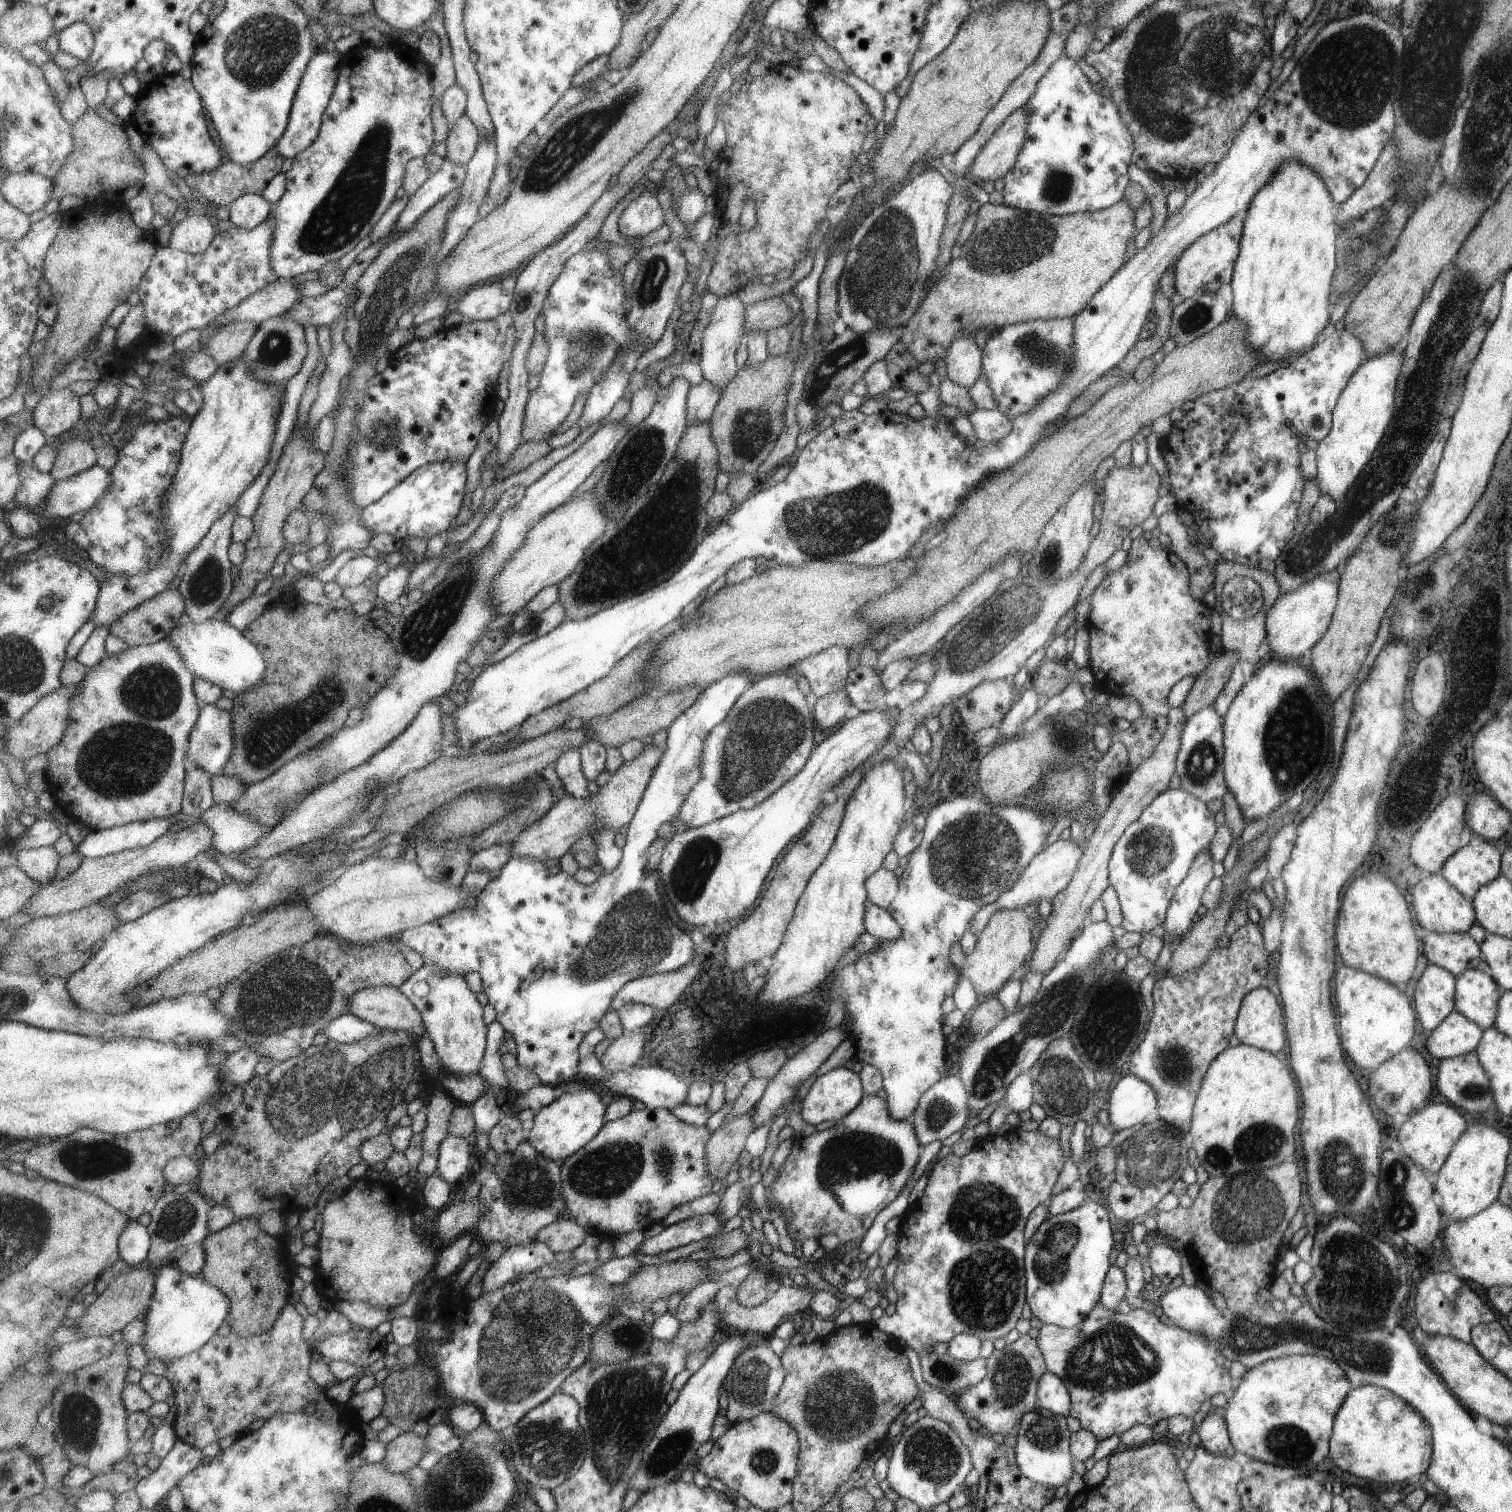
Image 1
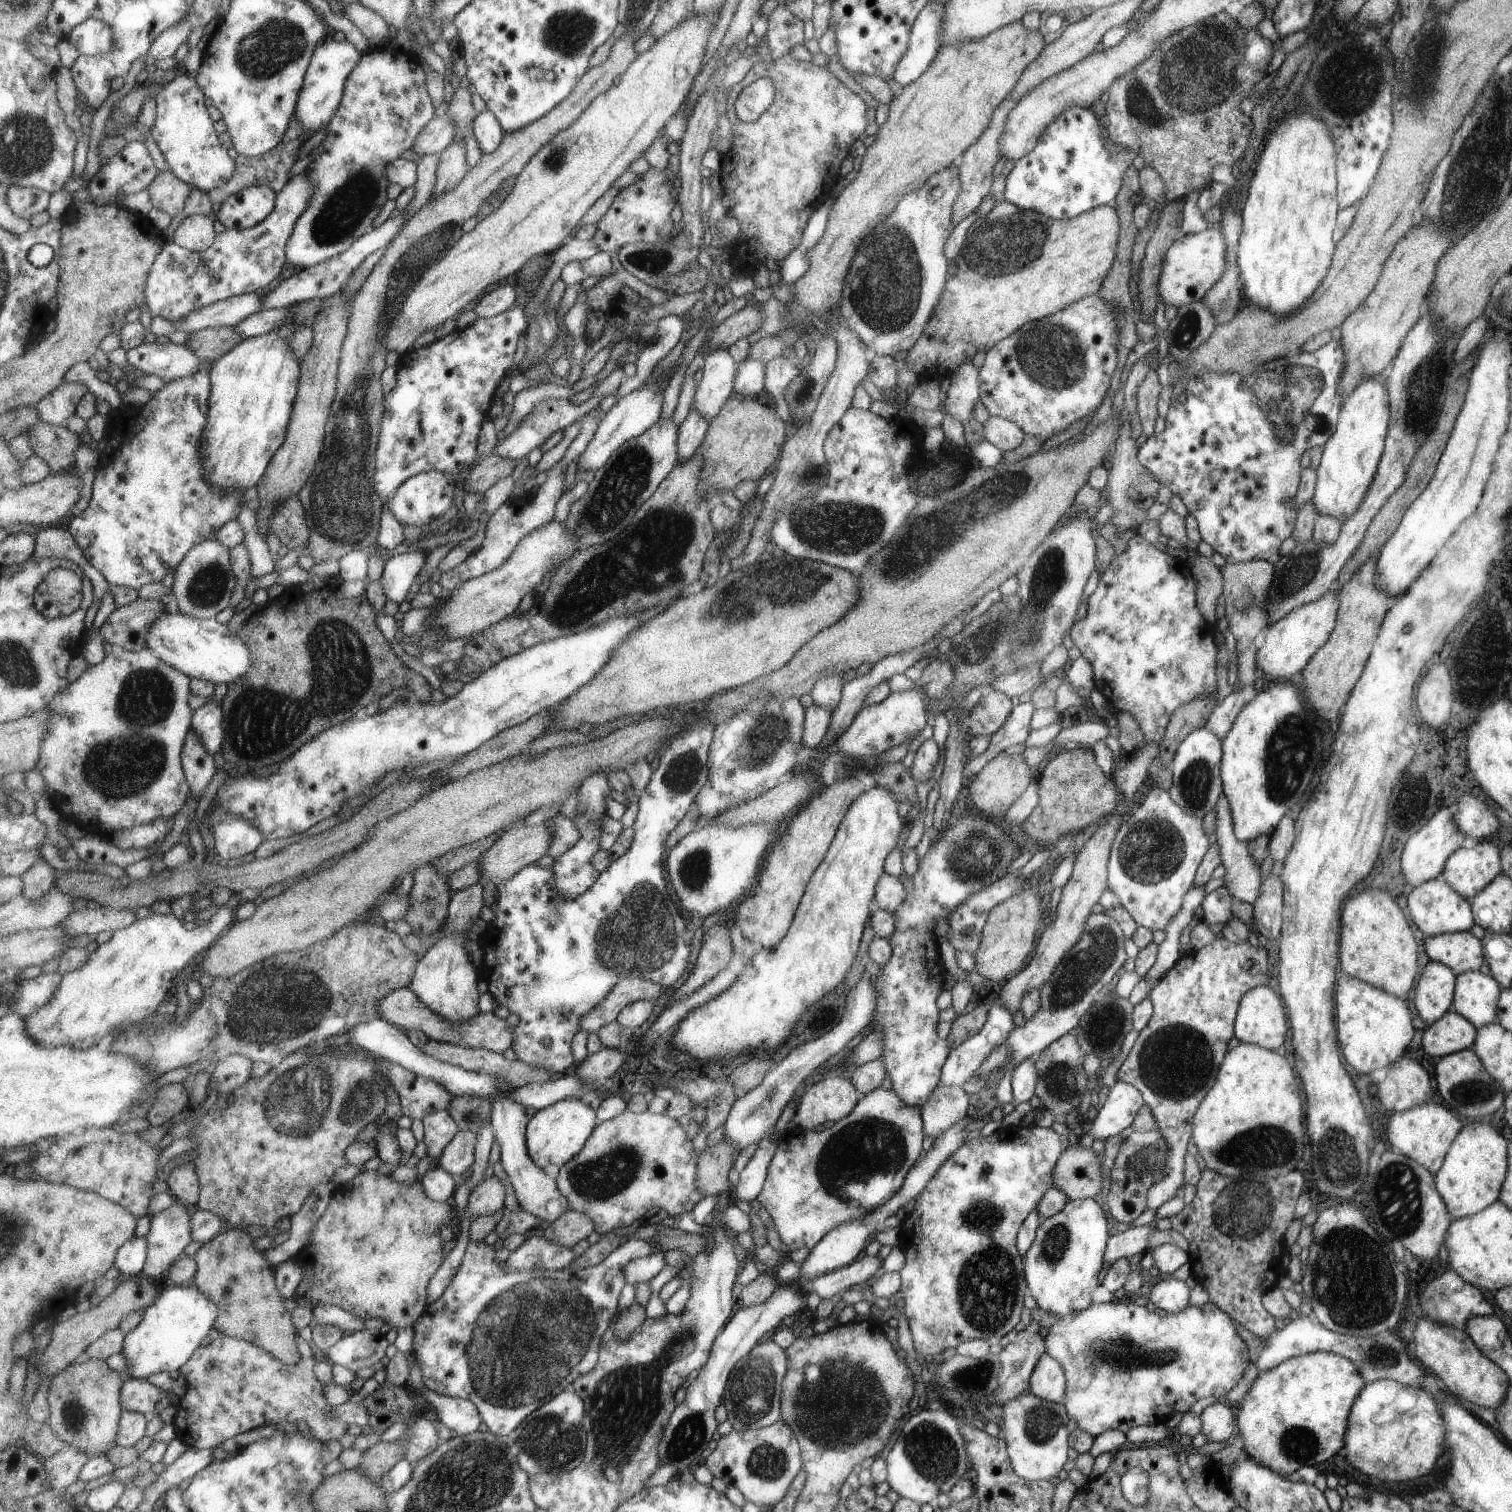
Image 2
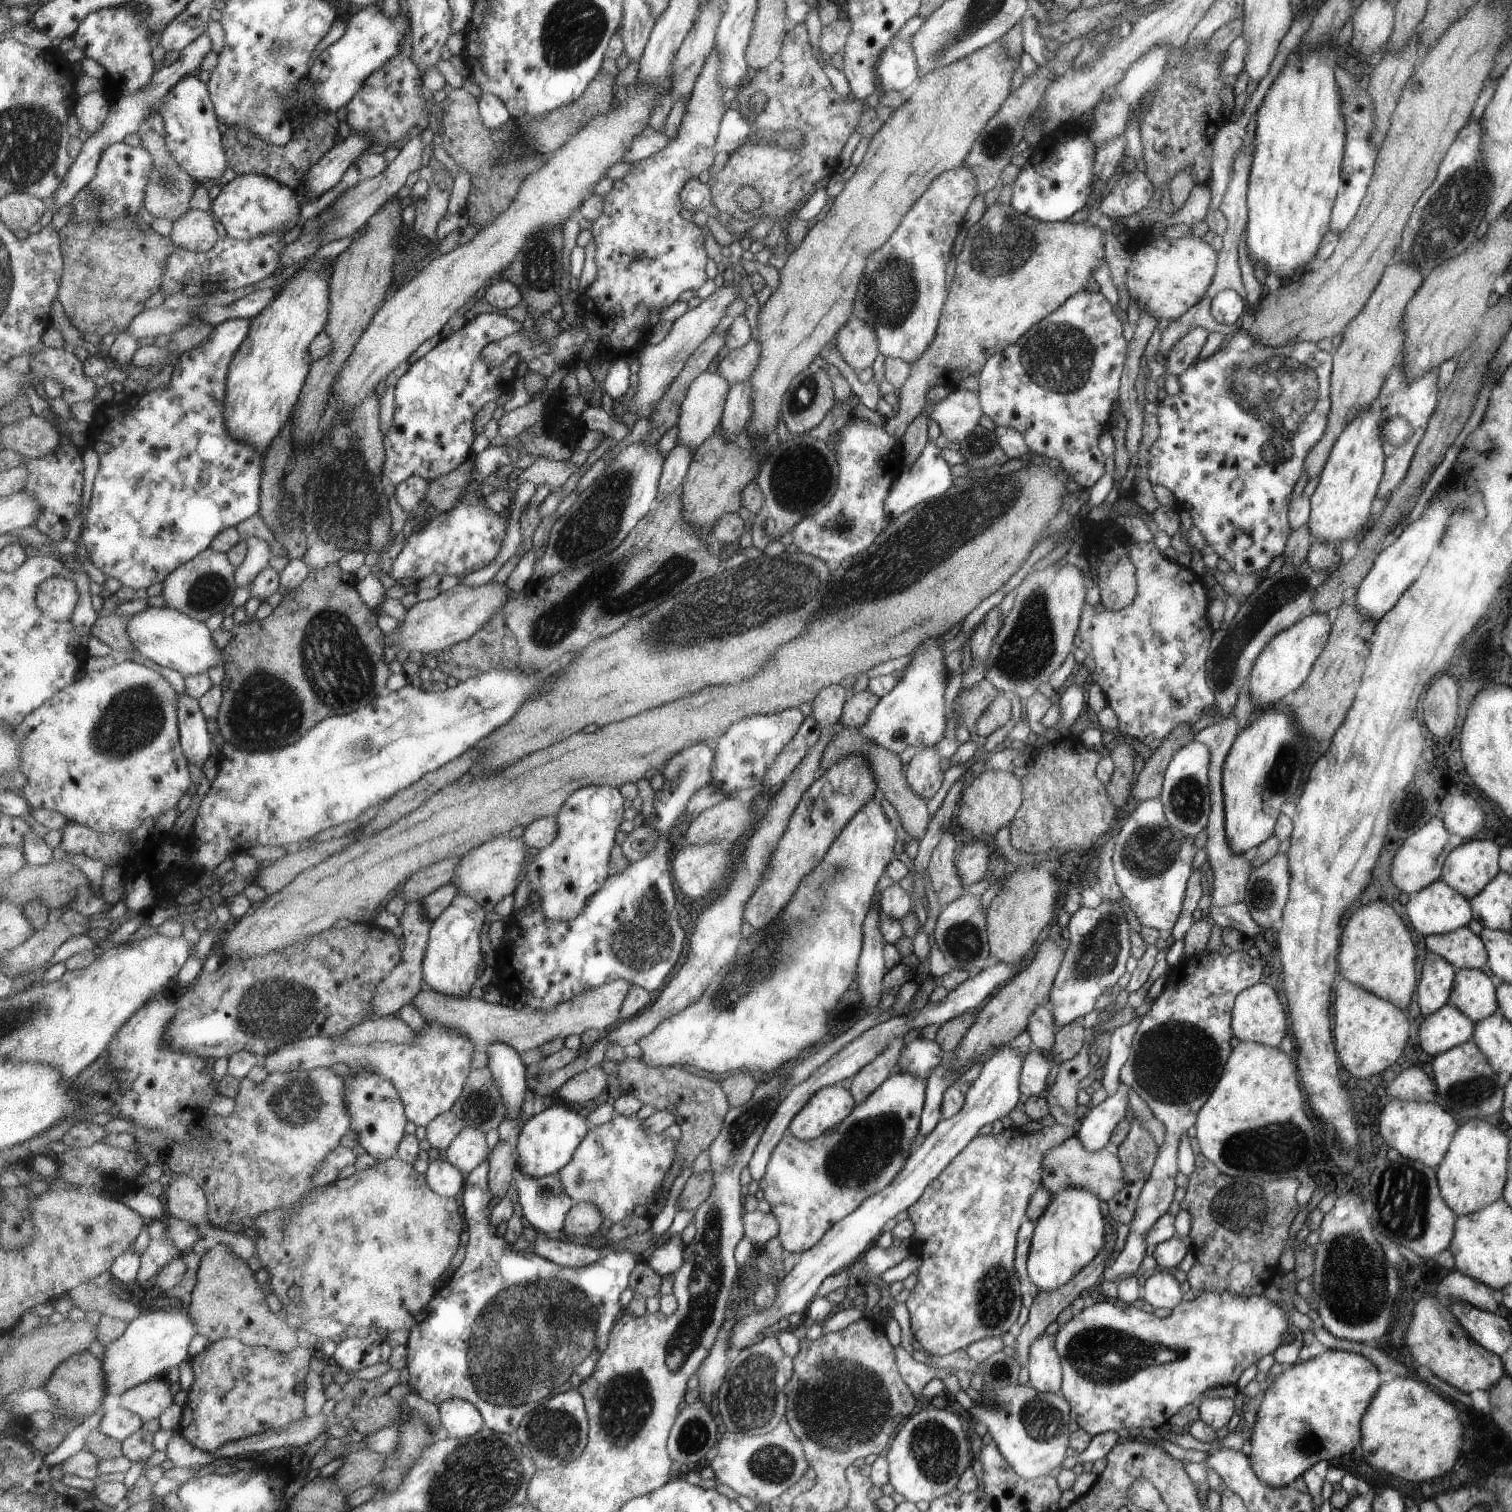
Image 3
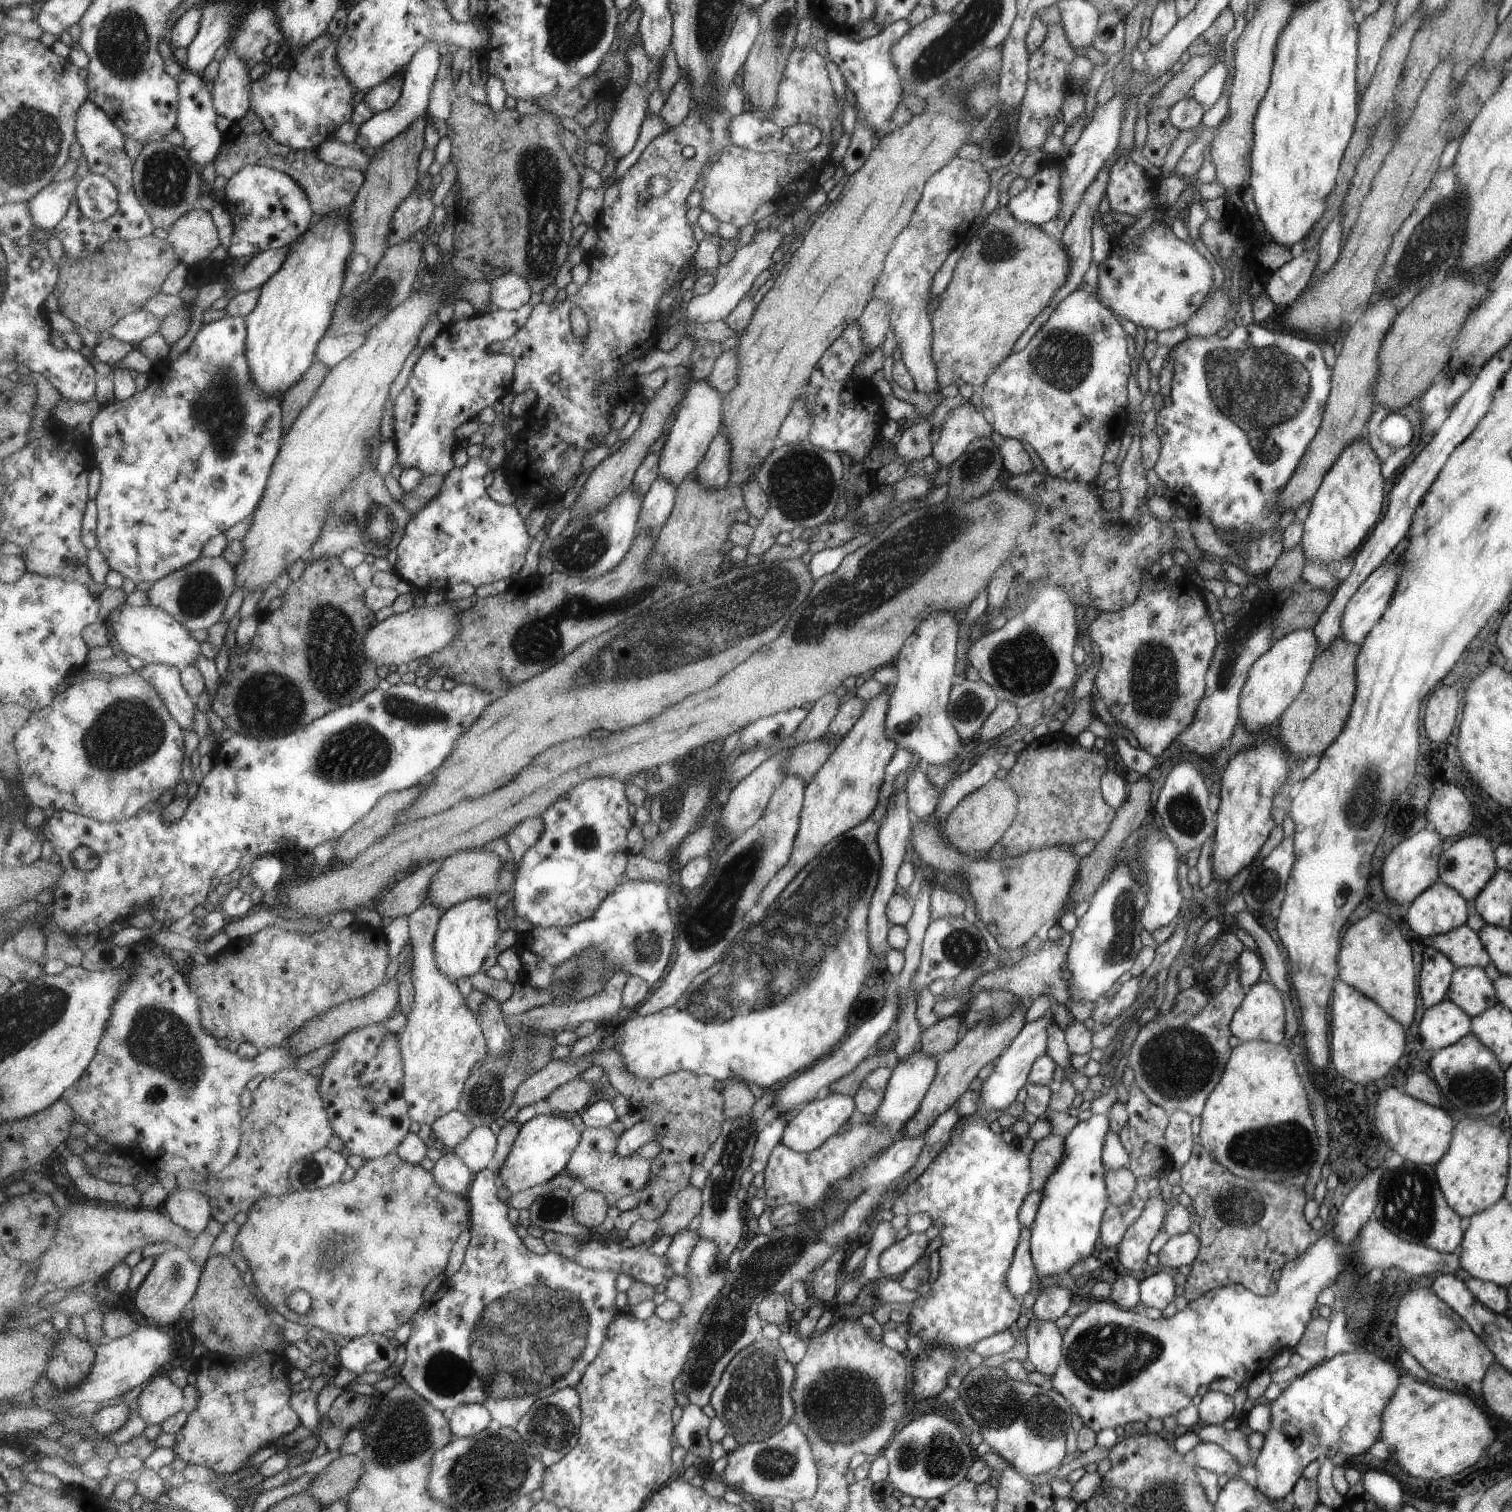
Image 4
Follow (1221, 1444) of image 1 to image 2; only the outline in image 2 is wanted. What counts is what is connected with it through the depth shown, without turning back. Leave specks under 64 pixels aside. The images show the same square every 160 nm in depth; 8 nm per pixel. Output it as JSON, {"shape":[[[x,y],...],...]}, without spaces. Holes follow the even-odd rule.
{"shape":[[[1214,1402],[1207,1406],[1200,1415],[1201,1434],[1207,1442],[1225,1442],[1233,1434],[1233,1414],[1227,1404]]]}

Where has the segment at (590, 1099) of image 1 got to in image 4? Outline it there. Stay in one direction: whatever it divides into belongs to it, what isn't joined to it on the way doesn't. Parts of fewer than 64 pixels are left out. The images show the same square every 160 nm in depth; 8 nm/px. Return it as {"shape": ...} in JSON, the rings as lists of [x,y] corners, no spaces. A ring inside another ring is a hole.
{"shape":[[[555,1112],[550,1115],[535,1115],[521,1127],[512,1151],[500,1168],[502,1186],[513,1194],[545,1184],[555,1178],[569,1164],[586,1127],[584,1122],[575,1126],[572,1121]]]}

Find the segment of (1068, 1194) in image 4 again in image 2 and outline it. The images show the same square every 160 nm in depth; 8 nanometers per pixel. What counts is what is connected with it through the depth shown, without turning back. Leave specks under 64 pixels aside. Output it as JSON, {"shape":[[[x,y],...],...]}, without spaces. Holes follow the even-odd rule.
{"shape":[[[1117,1081],[1085,1130],[1093,1139],[1105,1141],[1129,1127],[1143,1104],[1143,1096],[1135,1086]],[[1091,1197],[1069,1200],[1056,1215],[1039,1222],[1032,1244],[1025,1254],[1025,1280],[1036,1306],[1048,1313],[1063,1318],[1085,1310],[1091,1304],[1091,1290],[1099,1286],[1097,1278],[1101,1270],[1101,1256],[1107,1242],[1107,1218]]]}

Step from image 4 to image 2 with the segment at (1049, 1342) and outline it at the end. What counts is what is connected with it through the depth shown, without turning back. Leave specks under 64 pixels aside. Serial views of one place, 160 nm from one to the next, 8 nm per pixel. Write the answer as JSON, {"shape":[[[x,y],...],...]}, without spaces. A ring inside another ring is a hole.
{"shape":[[[1041,1354],[1029,1380],[1029,1393],[1057,1405],[1064,1399],[1064,1387],[1064,1373],[1057,1360],[1053,1360],[1049,1354]]]}

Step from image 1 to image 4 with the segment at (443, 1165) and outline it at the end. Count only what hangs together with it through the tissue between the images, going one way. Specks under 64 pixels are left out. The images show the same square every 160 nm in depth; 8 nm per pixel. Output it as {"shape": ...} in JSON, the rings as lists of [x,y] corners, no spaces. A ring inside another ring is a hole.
{"shape":[[[475,1127],[464,1141],[453,1149],[453,1152],[476,1174],[493,1165],[498,1140],[498,1134],[491,1128]]]}

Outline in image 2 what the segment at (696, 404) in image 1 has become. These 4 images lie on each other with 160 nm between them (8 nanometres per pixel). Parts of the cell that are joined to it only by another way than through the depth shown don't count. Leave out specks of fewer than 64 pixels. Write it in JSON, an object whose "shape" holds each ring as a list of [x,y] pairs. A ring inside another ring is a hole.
{"shape":[[[689,410],[689,416],[679,430],[679,461],[693,458],[693,454],[698,452],[701,444],[705,441],[711,422],[697,410]]]}

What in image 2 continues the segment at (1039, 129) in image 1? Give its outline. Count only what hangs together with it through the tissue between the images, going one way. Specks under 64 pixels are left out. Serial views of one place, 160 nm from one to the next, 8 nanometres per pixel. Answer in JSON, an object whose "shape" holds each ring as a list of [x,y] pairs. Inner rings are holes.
{"shape":[[[1069,106],[1057,116],[1057,119],[1045,126],[1041,135],[1037,136],[1037,143],[1033,149],[1015,161],[1011,172],[1007,174],[1003,191],[1006,202],[1021,209],[1043,214],[1043,217],[1065,219],[1074,218],[1099,205],[1108,205],[1116,198],[1115,194],[1120,190],[1119,184],[1125,176],[1125,170],[1131,166],[1131,158],[1125,152],[1111,156],[1103,148],[1103,140],[1109,140],[1107,122],[1099,122],[1091,112],[1092,110],[1083,106]]]}

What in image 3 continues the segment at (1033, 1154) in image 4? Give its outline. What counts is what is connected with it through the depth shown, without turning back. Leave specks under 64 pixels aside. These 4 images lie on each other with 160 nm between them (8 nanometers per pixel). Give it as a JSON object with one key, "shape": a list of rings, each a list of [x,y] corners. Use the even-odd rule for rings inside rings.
{"shape":[[[1074,1135],[1064,1143],[1057,1144],[1057,1147],[1051,1148],[1049,1152],[1045,1152],[1042,1164],[1044,1172],[1041,1187],[1048,1189],[1051,1194],[1063,1188],[1081,1188],[1095,1194],[1099,1200],[1107,1201],[1123,1186],[1123,1170],[1119,1166],[1118,1157],[1105,1148],[1095,1151],[1085,1150]]]}

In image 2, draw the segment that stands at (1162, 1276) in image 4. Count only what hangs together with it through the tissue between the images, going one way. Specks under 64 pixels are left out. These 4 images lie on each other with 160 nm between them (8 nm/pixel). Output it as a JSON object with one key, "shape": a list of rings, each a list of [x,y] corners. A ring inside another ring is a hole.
{"shape":[[[1171,1276],[1158,1277],[1145,1290],[1149,1301],[1167,1314],[1177,1314],[1185,1310],[1189,1306],[1190,1291],[1185,1282],[1175,1280]]]}

